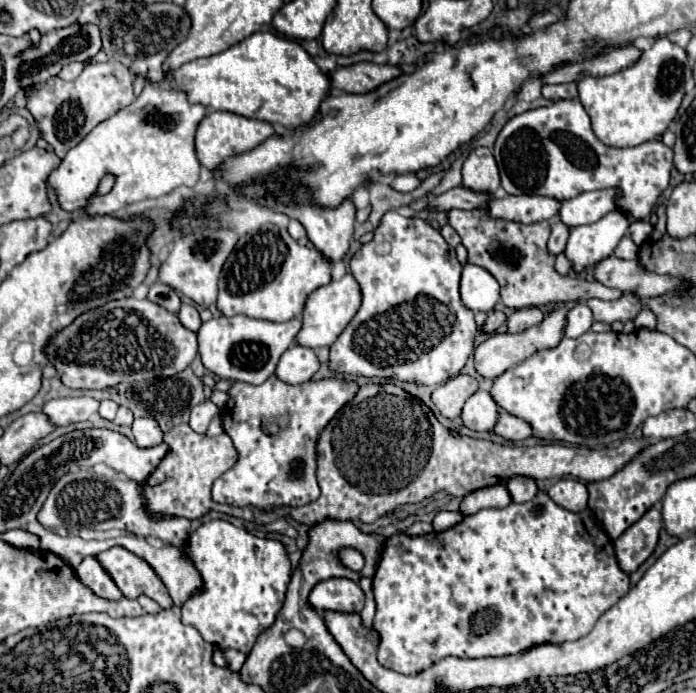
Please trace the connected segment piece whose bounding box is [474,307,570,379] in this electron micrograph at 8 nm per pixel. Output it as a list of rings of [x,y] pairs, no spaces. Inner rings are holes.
[[[564,307],[560,311],[550,313],[540,325],[530,327],[524,333],[494,333],[494,335],[490,335],[486,341],[482,341],[474,349],[474,369],[476,369],[476,373],[486,377],[486,379],[496,379],[496,377],[500,377],[500,373],[520,365],[522,361],[532,357],[536,351],[556,347],[560,343],[560,339],[564,337],[564,325],[566,325],[566,311],[568,309],[570,307]]]

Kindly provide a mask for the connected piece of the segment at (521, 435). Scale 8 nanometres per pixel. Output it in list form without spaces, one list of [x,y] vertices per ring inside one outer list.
[[[502,413],[498,417],[494,431],[510,441],[522,441],[526,437],[532,437],[532,425],[528,425],[528,421],[520,417],[512,417],[510,413]]]

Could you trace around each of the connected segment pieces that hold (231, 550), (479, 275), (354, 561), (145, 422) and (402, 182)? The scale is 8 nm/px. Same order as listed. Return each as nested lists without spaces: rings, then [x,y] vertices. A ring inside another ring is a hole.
[[[212,519],[202,523],[188,537],[188,543],[184,545],[184,555],[194,563],[196,571],[200,573],[202,591],[188,597],[188,601],[182,605],[182,621],[196,627],[202,639],[214,647],[232,647],[248,653],[258,635],[276,621],[276,615],[284,605],[292,573],[286,547],[276,539],[260,539],[242,527],[234,527],[228,521]]]
[[[466,263],[462,267],[460,295],[462,295],[462,303],[468,309],[488,313],[496,307],[500,299],[500,285],[484,267]]]
[[[343,548],[339,553],[340,561],[353,571],[360,571],[364,566],[362,554],[353,548]]]
[[[134,419],[132,433],[138,447],[154,447],[162,443],[162,429],[152,419]]]
[[[408,173],[408,175],[396,175],[394,181],[392,181],[392,187],[394,187],[396,191],[412,191],[412,189],[416,189],[420,183],[422,183],[422,181],[420,181],[416,175]]]

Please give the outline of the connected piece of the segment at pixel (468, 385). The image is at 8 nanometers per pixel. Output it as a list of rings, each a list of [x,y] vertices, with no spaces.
[[[458,375],[448,379],[446,383],[442,383],[434,393],[432,393],[432,401],[436,403],[436,407],[440,409],[440,413],[448,419],[456,419],[462,413],[462,407],[466,403],[466,399],[476,393],[478,389],[478,381],[470,375]]]

